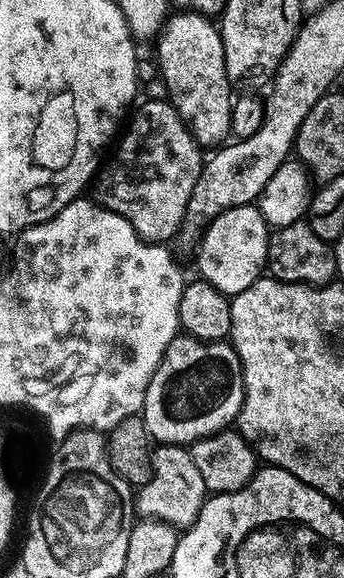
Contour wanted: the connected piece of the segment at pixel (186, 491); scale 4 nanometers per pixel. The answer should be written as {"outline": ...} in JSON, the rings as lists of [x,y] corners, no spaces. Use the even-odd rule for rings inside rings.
{"outline":[[[159,444],[152,452],[152,467],[154,474],[146,485],[141,486],[136,493],[136,509],[146,519],[165,523],[175,527],[189,527],[198,518],[208,496],[204,487],[204,479],[200,471],[192,463],[189,448],[180,445]]]}

